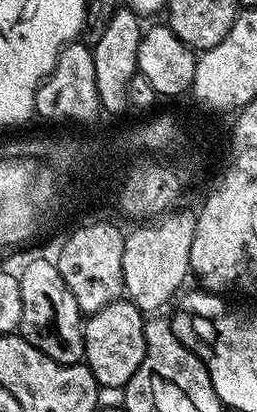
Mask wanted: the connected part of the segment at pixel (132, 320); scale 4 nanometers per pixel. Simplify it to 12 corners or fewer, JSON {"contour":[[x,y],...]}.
{"contour":[[121,297],[84,325],[101,388],[122,389],[146,353],[145,312]]}

